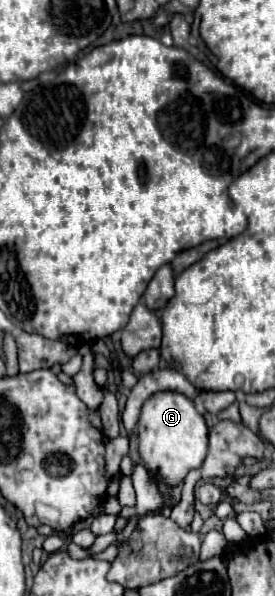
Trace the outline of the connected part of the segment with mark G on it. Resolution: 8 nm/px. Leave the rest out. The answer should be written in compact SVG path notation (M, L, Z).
M159 392L143 404L137 422L137 436L139 456L145 468L153 474L159 474L169 488L175 488L189 470L199 468L203 464L203 458L207 456L207 424L203 416L195 410L195 404L179 392Z

